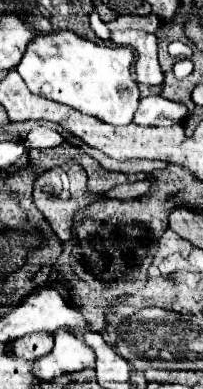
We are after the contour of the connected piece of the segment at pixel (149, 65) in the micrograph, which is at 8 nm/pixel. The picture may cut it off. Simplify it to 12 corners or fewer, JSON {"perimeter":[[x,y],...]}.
{"perimeter":[[112,30],[109,38],[135,53],[137,83],[161,87],[157,37],[141,30]]}

